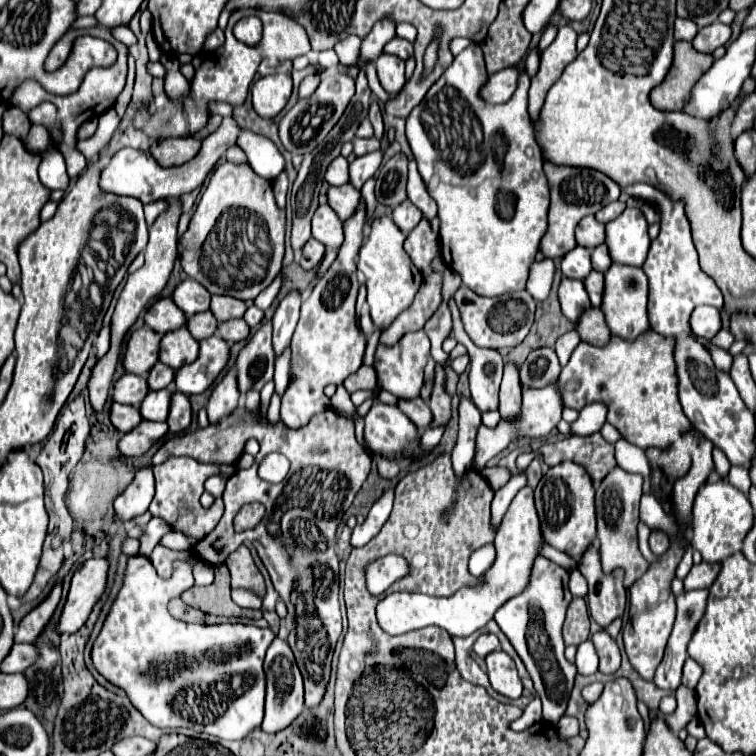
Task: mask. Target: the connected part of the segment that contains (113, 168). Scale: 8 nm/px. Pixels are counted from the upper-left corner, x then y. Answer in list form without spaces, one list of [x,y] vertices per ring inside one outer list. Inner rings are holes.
[[[225,117],[221,127],[215,133],[211,133],[207,139],[203,139],[203,147],[201,147],[199,155],[195,159],[191,159],[189,163],[183,163],[179,167],[161,167],[149,151],[139,151],[139,149],[131,149],[131,147],[119,149],[111,157],[111,161],[103,167],[99,187],[105,193],[135,197],[145,205],[151,201],[157,201],[157,199],[183,197],[185,193],[197,189],[205,181],[205,177],[217,165],[217,161],[223,157],[223,153],[237,141],[237,135],[239,135],[237,121],[233,117]]]

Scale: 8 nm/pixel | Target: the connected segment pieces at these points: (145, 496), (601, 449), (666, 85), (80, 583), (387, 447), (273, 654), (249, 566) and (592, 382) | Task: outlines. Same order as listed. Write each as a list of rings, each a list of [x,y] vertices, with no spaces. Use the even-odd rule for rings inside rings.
[[[143,467],[135,473],[133,483],[115,499],[115,511],[117,519],[129,521],[141,513],[147,511],[155,491],[155,479],[153,479],[153,469]]]
[[[601,433],[587,437],[565,437],[557,443],[547,443],[541,447],[541,457],[549,467],[563,461],[579,463],[595,483],[599,483],[617,465],[613,445],[607,443]]]
[[[675,41],[673,67],[669,69],[669,75],[653,87],[649,95],[651,105],[661,111],[681,111],[689,101],[691,87],[711,65],[711,55],[695,51],[687,41]]]
[[[89,559],[83,565],[77,567],[71,579],[69,595],[63,605],[59,623],[57,623],[57,633],[75,633],[79,631],[95,601],[103,595],[107,581],[107,561],[105,559]]]
[[[377,401],[365,415],[365,439],[373,453],[387,457],[405,455],[411,459],[419,443],[419,431],[397,405]]]
[[[275,637],[273,643],[269,645],[265,655],[265,675],[267,675],[267,701],[261,729],[267,733],[277,733],[287,725],[291,725],[291,721],[303,711],[303,677],[287,641]]]
[[[239,547],[235,553],[229,555],[227,567],[231,569],[231,587],[247,587],[259,597],[265,595],[265,583],[263,575],[253,563],[253,557],[247,547]]]
[[[649,329],[645,335],[629,341],[611,335],[605,347],[593,347],[579,343],[559,375],[559,387],[565,407],[581,411],[587,403],[603,401],[609,409],[607,419],[615,425],[623,437],[637,447],[667,449],[677,443],[679,435],[693,431],[693,425],[685,417],[677,387],[677,365],[675,365],[675,339],[663,337]],[[585,357],[595,357],[597,367],[591,369]]]

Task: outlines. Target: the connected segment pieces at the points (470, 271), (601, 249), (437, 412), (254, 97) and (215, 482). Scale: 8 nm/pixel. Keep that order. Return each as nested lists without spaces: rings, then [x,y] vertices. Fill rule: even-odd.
[[[469,45],[453,59],[451,67],[407,117],[407,139],[427,191],[439,207],[441,257],[445,265],[455,269],[463,285],[477,295],[497,297],[525,287],[529,265],[535,261],[539,241],[547,229],[549,187],[543,173],[541,149],[527,113],[529,75],[519,75],[515,95],[505,105],[489,105],[479,97],[479,89],[485,81],[487,73],[481,47]]]
[[[601,243],[601,245],[597,245],[597,247],[593,249],[593,253],[591,253],[591,263],[593,263],[593,269],[595,269],[595,271],[601,271],[601,273],[611,267],[611,257],[609,257],[609,253],[607,253],[607,245],[605,245],[605,243]]]
[[[439,365],[435,367],[435,385],[429,407],[433,411],[433,423],[429,427],[445,427],[451,419],[451,395],[445,391],[445,371]]]
[[[277,73],[277,75],[259,77],[251,87],[251,103],[255,113],[267,119],[275,117],[285,107],[291,89],[293,89],[291,75]]]
[[[209,477],[209,479],[205,481],[205,489],[207,489],[213,497],[221,497],[223,487],[225,487],[225,479],[223,479],[223,477]]]

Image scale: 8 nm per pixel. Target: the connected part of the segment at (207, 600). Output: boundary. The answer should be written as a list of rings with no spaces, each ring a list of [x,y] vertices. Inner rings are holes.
[[[225,565],[215,567],[215,581],[209,587],[193,585],[187,589],[181,599],[205,613],[223,615],[223,617],[247,617],[247,619],[261,619],[259,609],[243,609],[233,603],[229,595],[229,569]]]

